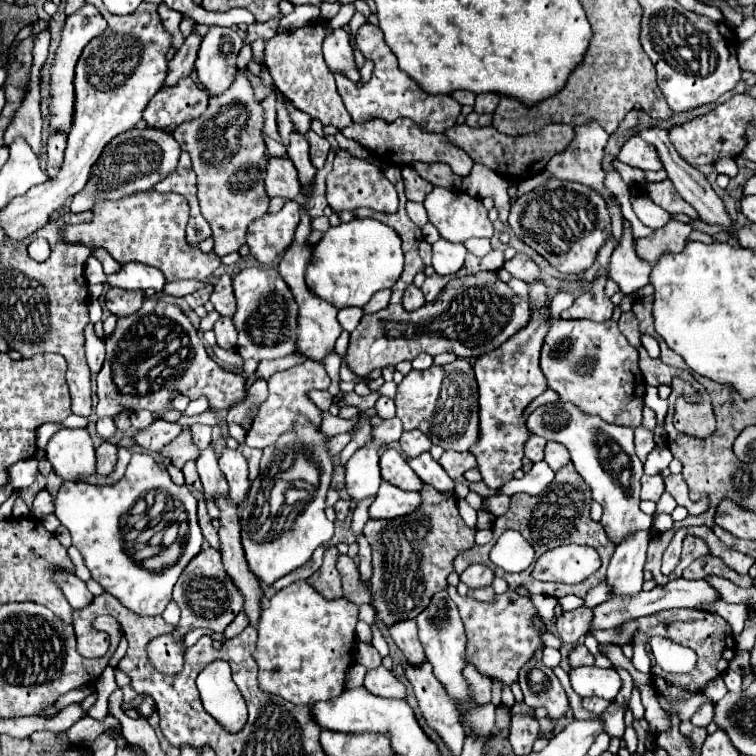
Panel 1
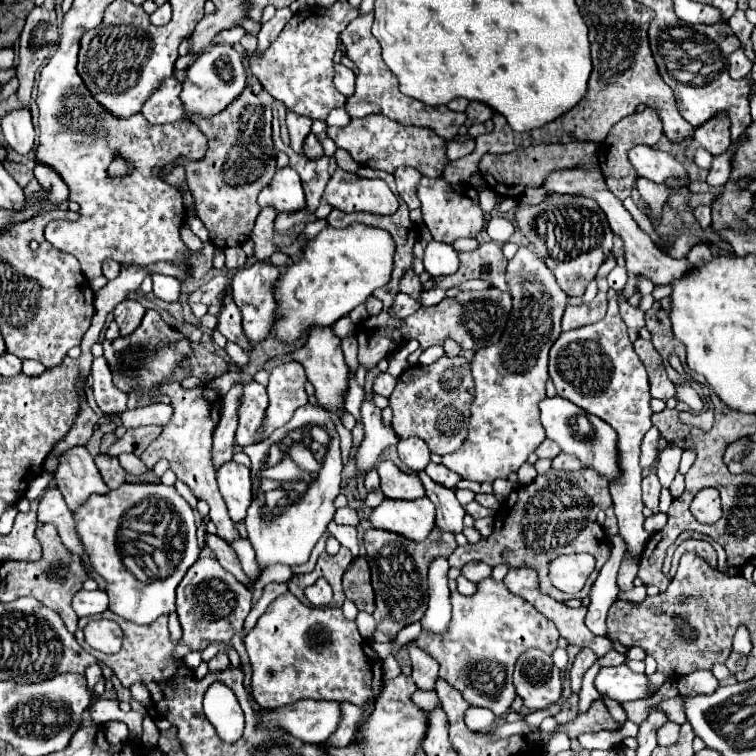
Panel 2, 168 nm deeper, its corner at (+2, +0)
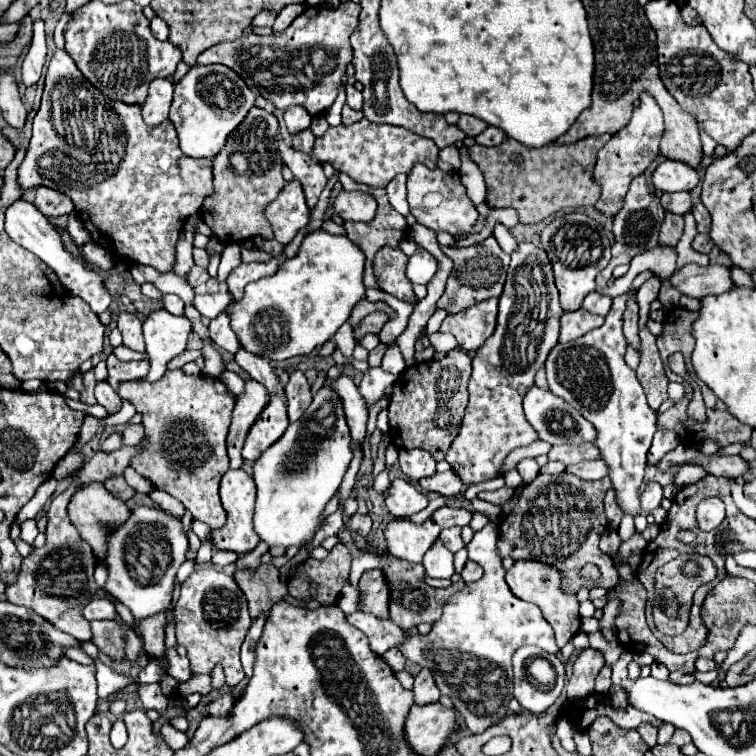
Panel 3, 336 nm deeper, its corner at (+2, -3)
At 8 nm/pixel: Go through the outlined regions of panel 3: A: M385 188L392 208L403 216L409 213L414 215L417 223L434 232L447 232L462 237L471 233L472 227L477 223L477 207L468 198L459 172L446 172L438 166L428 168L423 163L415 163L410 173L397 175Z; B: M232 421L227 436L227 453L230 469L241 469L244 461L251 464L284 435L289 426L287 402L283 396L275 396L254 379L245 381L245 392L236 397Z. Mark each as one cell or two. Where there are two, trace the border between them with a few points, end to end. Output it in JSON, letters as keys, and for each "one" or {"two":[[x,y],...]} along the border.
{"A":{"two":[[407,174],[404,195],[410,212]]},"B":{"two":[[271,394],[268,403],[245,436],[240,454],[245,460]]}}

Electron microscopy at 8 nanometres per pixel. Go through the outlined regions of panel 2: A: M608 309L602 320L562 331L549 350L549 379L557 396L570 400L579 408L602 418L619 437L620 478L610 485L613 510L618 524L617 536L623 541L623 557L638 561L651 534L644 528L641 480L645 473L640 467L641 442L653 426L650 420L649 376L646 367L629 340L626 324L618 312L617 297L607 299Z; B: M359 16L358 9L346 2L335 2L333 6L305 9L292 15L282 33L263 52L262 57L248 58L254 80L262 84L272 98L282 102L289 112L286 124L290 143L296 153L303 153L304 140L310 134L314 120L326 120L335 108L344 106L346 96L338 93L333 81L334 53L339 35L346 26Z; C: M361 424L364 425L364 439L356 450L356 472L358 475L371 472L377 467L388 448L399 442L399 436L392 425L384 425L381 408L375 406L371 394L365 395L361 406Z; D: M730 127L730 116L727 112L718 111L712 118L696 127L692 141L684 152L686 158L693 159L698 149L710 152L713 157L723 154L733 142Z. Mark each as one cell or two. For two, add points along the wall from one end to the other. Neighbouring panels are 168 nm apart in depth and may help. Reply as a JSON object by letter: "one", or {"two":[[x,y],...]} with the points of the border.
{"A":"one","B":{"two":[[289,111],[299,113],[313,120]]},"C":"one","D":"one"}

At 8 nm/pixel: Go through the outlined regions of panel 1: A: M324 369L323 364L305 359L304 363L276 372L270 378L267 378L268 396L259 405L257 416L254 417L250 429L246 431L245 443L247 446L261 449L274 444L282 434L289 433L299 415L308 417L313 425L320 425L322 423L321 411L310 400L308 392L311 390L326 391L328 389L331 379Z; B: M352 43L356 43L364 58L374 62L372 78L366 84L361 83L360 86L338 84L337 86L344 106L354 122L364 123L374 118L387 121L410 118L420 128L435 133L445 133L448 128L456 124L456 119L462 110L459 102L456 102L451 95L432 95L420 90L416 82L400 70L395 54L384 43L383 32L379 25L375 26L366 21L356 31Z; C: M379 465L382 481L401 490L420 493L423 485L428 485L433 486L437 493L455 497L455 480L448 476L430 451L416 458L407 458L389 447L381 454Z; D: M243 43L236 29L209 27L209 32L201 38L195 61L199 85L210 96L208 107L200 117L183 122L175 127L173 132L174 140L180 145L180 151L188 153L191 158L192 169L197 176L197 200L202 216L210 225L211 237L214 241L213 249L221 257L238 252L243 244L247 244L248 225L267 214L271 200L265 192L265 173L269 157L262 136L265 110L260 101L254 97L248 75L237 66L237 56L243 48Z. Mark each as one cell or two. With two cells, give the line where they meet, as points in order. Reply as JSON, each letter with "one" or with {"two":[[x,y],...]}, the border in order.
{"A":"one","B":"one","C":{"two":[[407,458],[409,467],[423,484]]},"D":{"two":[[239,70],[225,90],[218,95],[210,97]]}}

